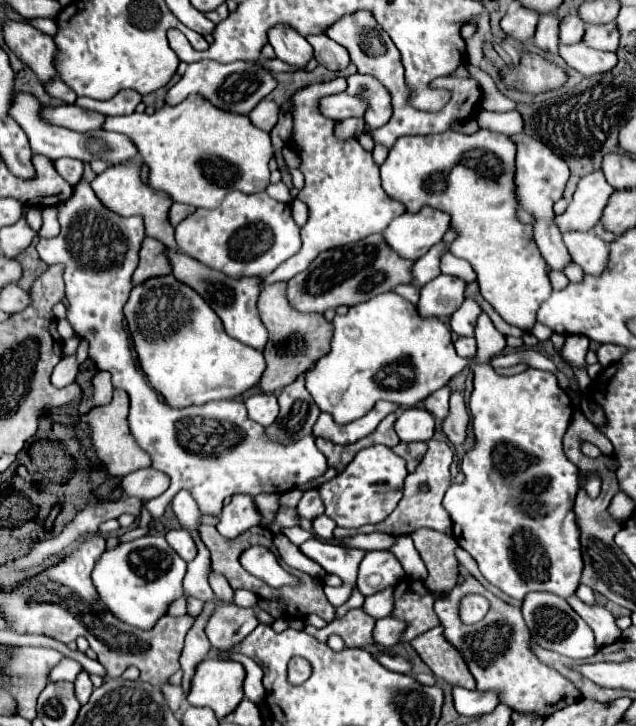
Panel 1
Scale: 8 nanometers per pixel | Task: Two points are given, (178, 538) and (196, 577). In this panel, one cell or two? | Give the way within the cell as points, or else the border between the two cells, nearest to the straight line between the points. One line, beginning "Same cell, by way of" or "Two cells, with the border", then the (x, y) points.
Two cells, with the border (187, 562), (193, 561), (196, 558), (196, 555), (198, 554), (196, 542), (194, 541), (194, 538), (191, 536), (192, 533)

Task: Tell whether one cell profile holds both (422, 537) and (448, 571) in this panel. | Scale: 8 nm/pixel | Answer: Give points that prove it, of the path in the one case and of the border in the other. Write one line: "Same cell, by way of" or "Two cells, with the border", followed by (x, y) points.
Same cell, by way of (443, 572)

